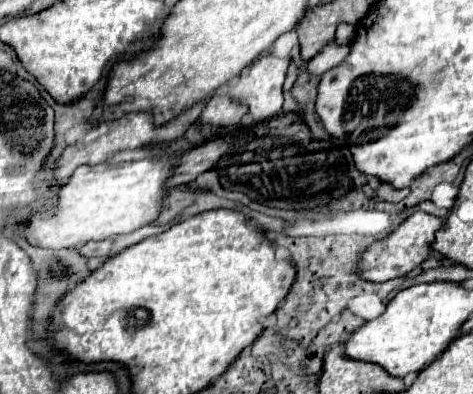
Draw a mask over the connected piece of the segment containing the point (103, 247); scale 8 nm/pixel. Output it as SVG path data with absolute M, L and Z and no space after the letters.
M106 238L106 240L100 240L100 242L88 242L86 246L80 246L80 254L84 256L108 256L110 250L112 250L112 244L114 240L112 238Z

